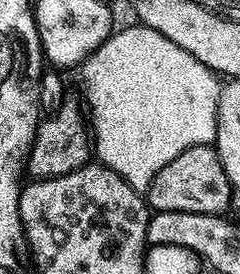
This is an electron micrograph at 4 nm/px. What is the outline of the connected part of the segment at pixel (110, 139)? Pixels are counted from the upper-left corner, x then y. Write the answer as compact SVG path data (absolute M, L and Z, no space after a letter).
M135 23L130 29L119 29L112 36L106 38L83 62L85 81L89 84L85 89L85 93L89 96L90 107L93 108L93 123L91 119L91 125L93 129L94 127L97 128L97 139L95 135L95 157L100 164L118 173L132 189L145 191L148 190L150 183L153 182L153 176L163 167L167 167L167 163L171 163L171 159L175 159L175 155L179 155L184 149L192 145L213 145L216 142L217 100L221 94L222 82L219 80L218 74L207 68L203 63L199 63L199 59L195 59L195 55L183 51L183 47L171 43L171 39L167 39L159 31L155 31L142 23Z

